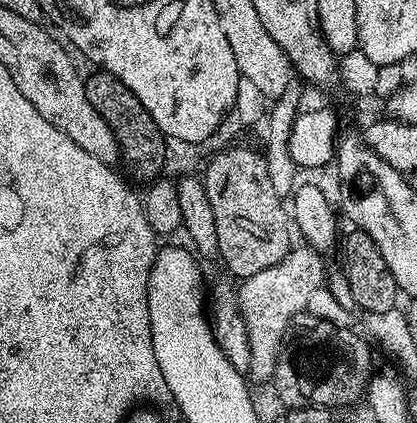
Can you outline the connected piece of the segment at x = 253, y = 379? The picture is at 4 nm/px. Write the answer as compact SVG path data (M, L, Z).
M308 244L300 245L294 245L286 258L279 260L279 264L271 264L271 268L255 272L255 276L244 279L236 287L237 310L243 316L243 324L247 328L247 344L251 348L247 371L250 383L272 383L285 333L300 315L297 313L306 309L313 291L326 285L327 273L325 274L325 262L321 259L324 258L322 251L315 250Z

